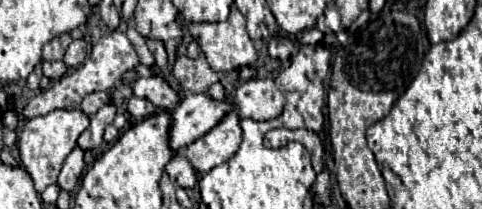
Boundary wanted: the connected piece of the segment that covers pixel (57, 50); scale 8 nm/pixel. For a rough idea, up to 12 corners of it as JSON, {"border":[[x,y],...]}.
{"border":[[70,34],[56,36],[44,46],[42,60],[62,60],[72,42]]}

